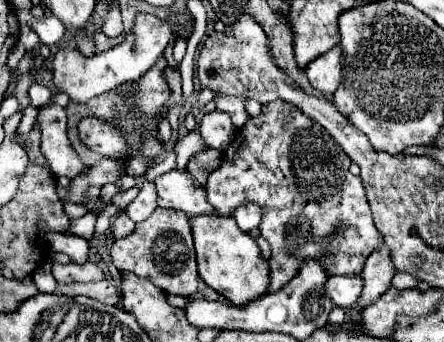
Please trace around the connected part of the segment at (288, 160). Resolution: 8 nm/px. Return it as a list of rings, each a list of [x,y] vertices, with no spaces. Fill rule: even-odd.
[[[282,100],[264,104],[262,114],[250,118],[244,128],[236,132],[236,138],[222,156],[220,168],[208,176],[206,194],[220,216],[230,216],[246,200],[252,200],[262,208],[258,230],[272,248],[268,292],[276,292],[288,284],[296,276],[300,264],[310,258],[320,258],[330,274],[360,274],[370,252],[382,244],[382,236],[372,222],[362,178],[350,174],[350,164],[352,160],[348,160],[348,154],[324,128],[320,128],[320,124],[310,120],[300,108]],[[326,238],[334,238],[334,248],[328,258],[322,258],[320,242]]]

